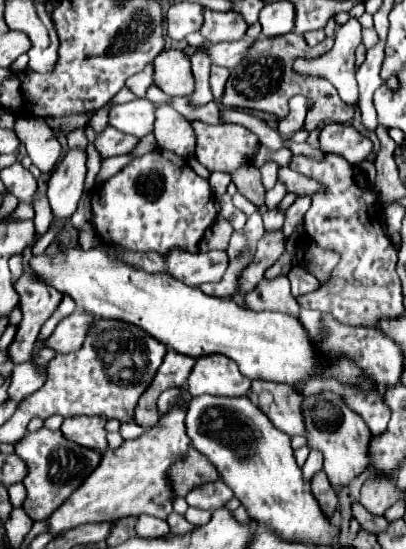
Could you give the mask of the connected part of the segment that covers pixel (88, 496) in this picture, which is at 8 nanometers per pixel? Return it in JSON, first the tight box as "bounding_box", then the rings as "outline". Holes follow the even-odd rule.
{"bounding_box":[48,407,190,533],"outline":[[[174,407],[162,415],[156,427],[146,429],[138,439],[124,441],[118,449],[106,449],[98,467],[84,479],[84,483],[62,503],[48,519],[48,533],[64,533],[84,523],[104,523],[126,515],[154,515],[166,519],[172,513],[172,489],[166,479],[166,469],[186,455],[190,439],[184,427],[186,407]],[[102,519],[102,521],[94,521]]]}

